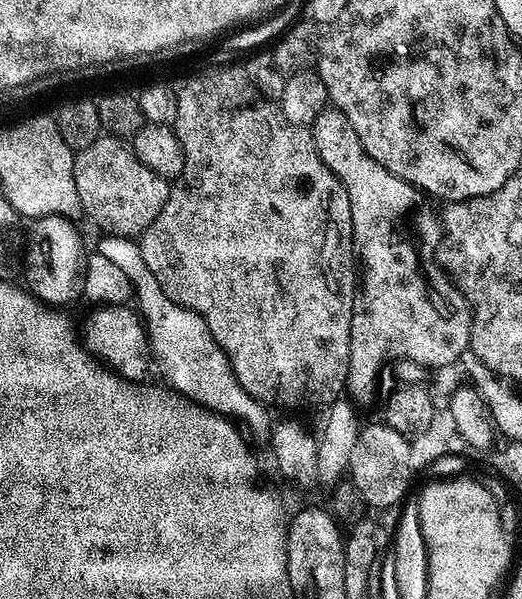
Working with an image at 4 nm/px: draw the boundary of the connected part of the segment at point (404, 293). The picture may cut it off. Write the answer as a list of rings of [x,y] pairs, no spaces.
[[[332,105],[325,108],[319,117],[315,117],[311,128],[313,144],[327,169],[343,185],[347,201],[351,205],[351,225],[353,226],[353,245],[359,267],[365,272],[359,275],[359,294],[353,300],[351,317],[351,357],[349,358],[349,376],[345,382],[347,395],[354,404],[369,403],[377,391],[377,378],[381,375],[385,363],[395,364],[406,359],[418,362],[428,369],[449,367],[460,360],[469,351],[469,334],[473,316],[469,302],[446,276],[435,267],[435,252],[443,234],[438,216],[419,197],[416,187],[407,181],[395,177],[379,161],[375,161],[363,149],[359,133],[351,126],[351,121],[343,117],[339,108]]]

